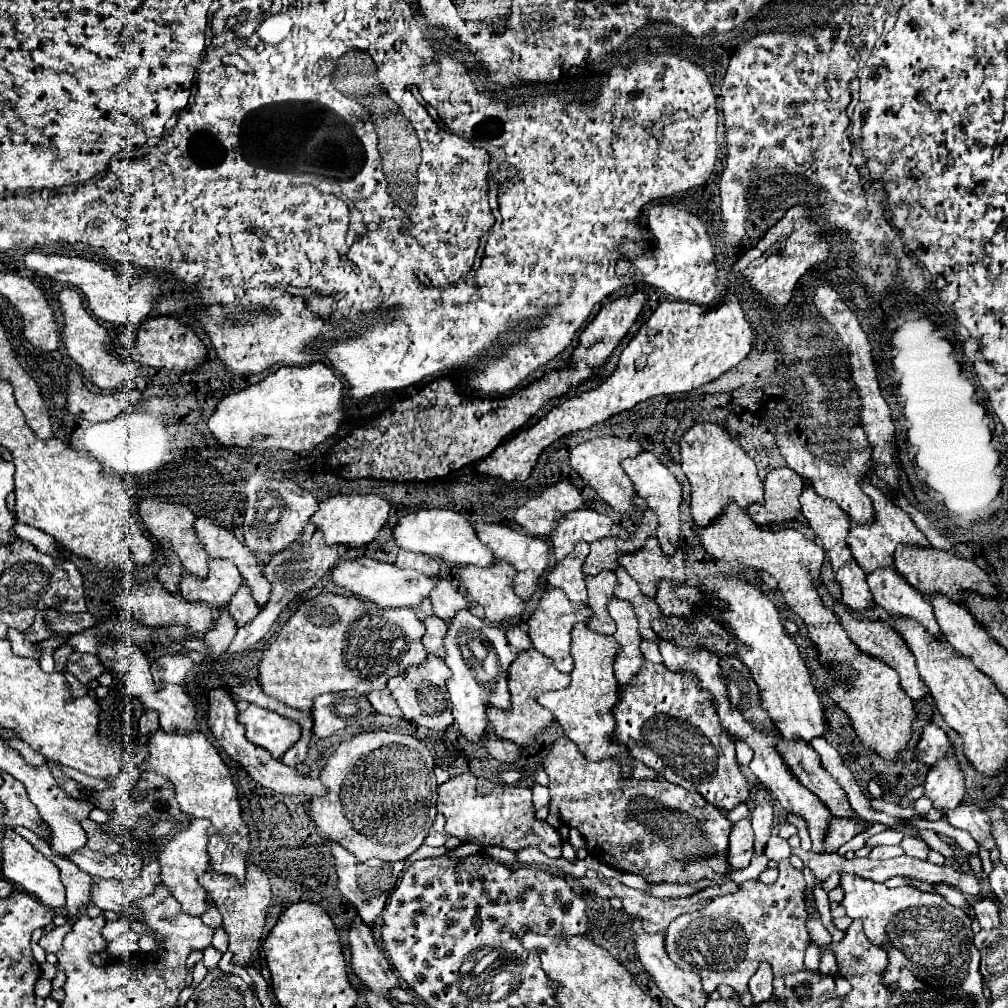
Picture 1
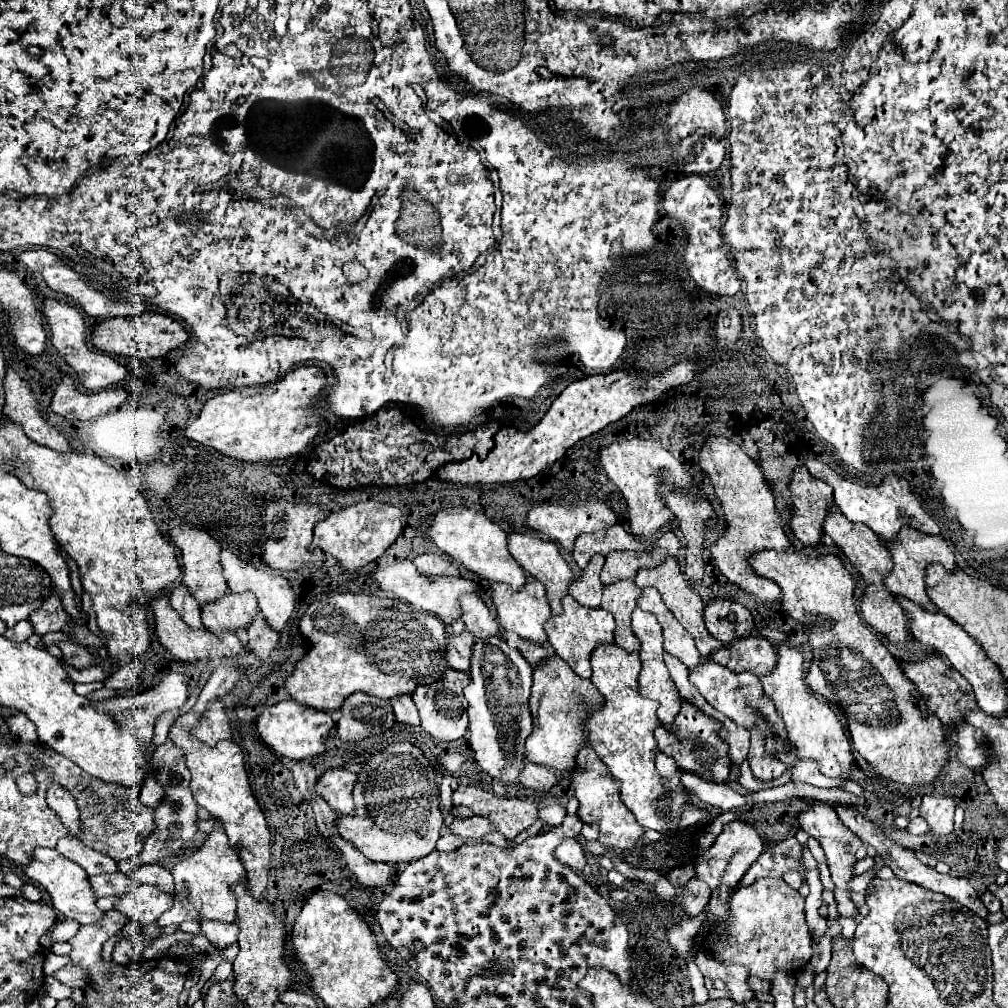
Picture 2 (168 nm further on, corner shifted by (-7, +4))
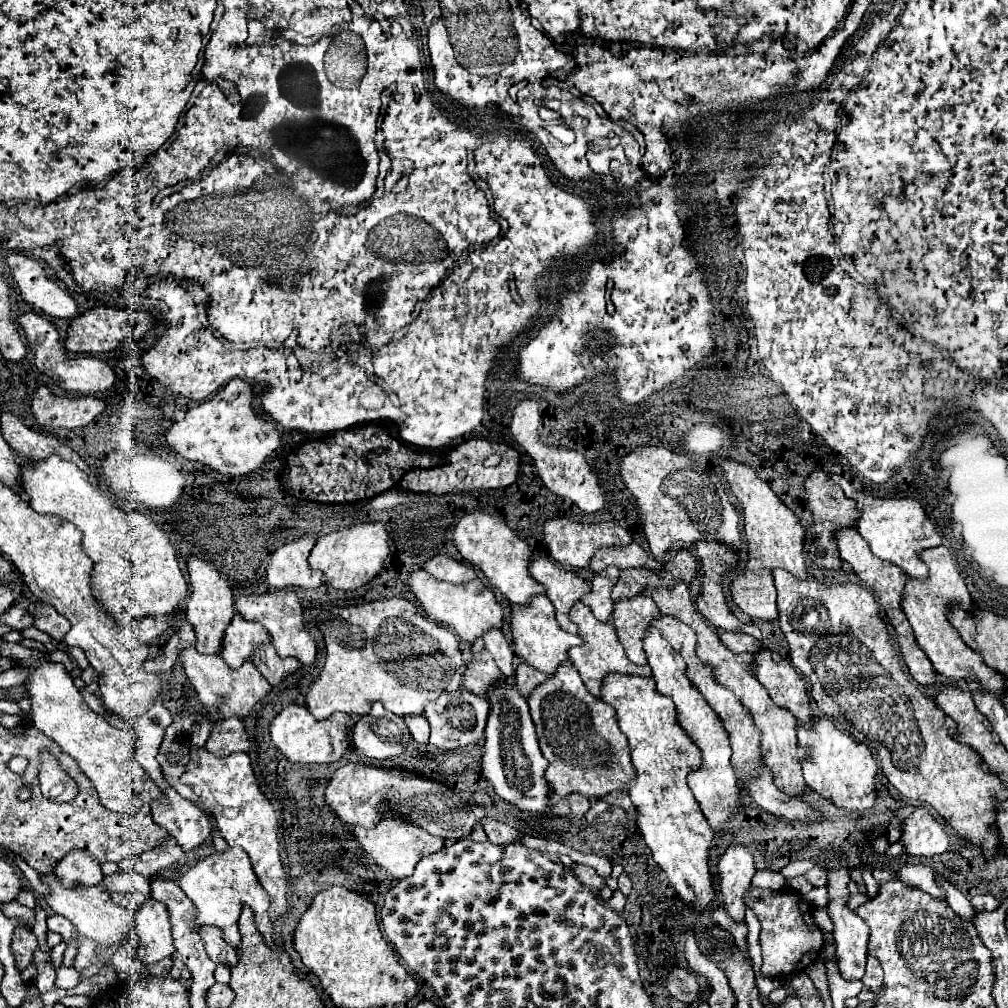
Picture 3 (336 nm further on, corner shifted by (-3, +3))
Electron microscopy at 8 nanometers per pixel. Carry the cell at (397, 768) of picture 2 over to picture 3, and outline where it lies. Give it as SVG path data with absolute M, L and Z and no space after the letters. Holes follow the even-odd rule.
M386 806L386 812L380 812L384 816L380 816L378 824L374 828L364 828L364 826L356 826L352 828L352 836L360 842L360 846L374 858L374 862L384 868L386 872L390 872L394 878L406 878L414 872L414 866L418 864L418 860L422 856L428 856L432 852L438 852L444 842L432 834L428 834L424 828L416 826L410 818L404 818L400 816L400 812L392 814L388 812L388 806Z

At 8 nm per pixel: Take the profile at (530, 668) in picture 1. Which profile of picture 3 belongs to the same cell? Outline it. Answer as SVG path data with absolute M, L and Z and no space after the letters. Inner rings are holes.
M568 660L558 666L558 672L550 674L540 686L532 690L528 698L528 706L530 706L532 720L536 724L540 750L548 760L546 780L556 794L566 796L568 792L576 790L586 798L598 798L612 790L626 790L626 784L634 780L634 766L630 762L630 752L626 750L626 736L622 736L616 724L614 708L586 690L578 670Z

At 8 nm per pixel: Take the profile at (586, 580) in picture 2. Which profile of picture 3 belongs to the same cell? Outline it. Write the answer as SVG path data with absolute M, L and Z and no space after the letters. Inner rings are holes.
M614 566L604 568L594 576L590 584L590 592L580 598L580 602L584 602L600 622L610 622L610 614L614 606L614 600L610 598L610 588L614 580L618 580L618 568Z

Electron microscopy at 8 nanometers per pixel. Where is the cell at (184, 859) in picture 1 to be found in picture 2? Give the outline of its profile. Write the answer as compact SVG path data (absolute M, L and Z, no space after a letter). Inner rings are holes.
M216 825L212 835L206 839L204 847L200 847L192 857L174 865L172 869L174 883L176 883L176 899L174 907L168 915L158 919L158 925L166 927L172 923L182 923L188 919L212 919L234 923L236 919L236 899L230 891L234 883L246 883L246 869L238 857L238 853L228 845L228 837L222 825Z

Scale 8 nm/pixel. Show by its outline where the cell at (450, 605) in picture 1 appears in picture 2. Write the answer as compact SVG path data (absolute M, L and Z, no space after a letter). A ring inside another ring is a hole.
M464 595L462 597L462 609L464 609L462 621L466 623L468 631L476 639L488 641L488 637L500 633L500 627L498 627L496 617L490 613L490 609L484 605L484 601L478 599L476 595L472 595L472 597L470 595Z

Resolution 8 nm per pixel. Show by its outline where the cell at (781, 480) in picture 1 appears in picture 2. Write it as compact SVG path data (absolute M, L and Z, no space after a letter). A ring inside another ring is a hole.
M798 467L790 481L790 493L794 497L790 519L794 535L806 547L818 547L822 539L822 521L830 511L828 507L834 505L830 485L812 477L806 467Z

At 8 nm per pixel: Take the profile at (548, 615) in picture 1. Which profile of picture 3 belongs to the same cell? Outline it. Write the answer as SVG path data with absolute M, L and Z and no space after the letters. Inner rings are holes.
M576 602L570 610L570 620L578 626L578 636L584 640L582 646L574 646L568 650L570 662L574 664L574 668L580 672L584 686L600 696L600 682L608 672L620 672L620 674L638 674L638 676L650 676L650 666L636 666L626 658L626 652L622 648L622 644L618 642L616 630L612 624L604 624L600 620L594 618L594 614L590 612L588 606L584 606L582 602Z

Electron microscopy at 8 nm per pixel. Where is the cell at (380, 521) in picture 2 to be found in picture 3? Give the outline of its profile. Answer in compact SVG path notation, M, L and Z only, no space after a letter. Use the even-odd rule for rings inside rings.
M358 522L348 528L330 532L322 536L310 552L310 566L324 572L324 582L334 586L336 590L356 590L372 580L390 554L388 548L388 532L382 522Z

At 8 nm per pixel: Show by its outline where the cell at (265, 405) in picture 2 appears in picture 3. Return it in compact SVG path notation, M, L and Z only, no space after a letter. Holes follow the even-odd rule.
M238 378L230 380L228 386L224 386L216 396L190 408L186 418L168 430L166 440L170 448L184 458L196 460L222 474L238 476L254 472L262 466L264 458L280 448L282 442L282 432L278 432L268 420L254 412L254 396L256 392L252 384Z

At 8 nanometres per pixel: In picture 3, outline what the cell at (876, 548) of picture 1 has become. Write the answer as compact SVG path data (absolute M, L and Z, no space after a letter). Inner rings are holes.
M936 546L936 548L928 548L928 550L922 550L918 552L918 558L928 566L928 578L926 580L916 580L916 578L910 578L906 580L906 586L902 590L902 612L906 614L912 630L914 630L914 636L916 636L916 642L920 648L924 648L926 656L930 658L932 666L936 672L948 676L950 680L958 682L958 680L964 680L964 678L976 678L984 684L984 688L988 688L990 692L994 694L1002 694L1004 690L1004 678L990 670L984 660L972 652L972 648L968 648L960 634L952 628L952 624L948 622L946 618L946 608L950 602L956 602L960 606L966 606L968 610L972 610L972 600L970 600L970 594L968 594L968 588L964 584L964 578L960 576L960 572L956 570L954 562L952 562L952 556L948 552L946 546Z

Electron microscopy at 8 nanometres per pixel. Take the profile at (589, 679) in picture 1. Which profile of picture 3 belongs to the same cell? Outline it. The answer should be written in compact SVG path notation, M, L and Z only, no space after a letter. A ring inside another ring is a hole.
M610 672L602 680L600 696L616 710L618 726L628 738L630 758L636 770L628 792L636 806L638 830L652 850L654 862L668 874L678 898L696 910L704 910L714 896L708 870L708 850L714 830L708 826L686 784L686 774L700 766L700 750L678 726L674 702L656 692L652 678Z

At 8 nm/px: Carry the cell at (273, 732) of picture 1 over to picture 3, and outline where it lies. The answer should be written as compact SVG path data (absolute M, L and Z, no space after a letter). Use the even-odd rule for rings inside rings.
M288 706L270 724L270 738L274 746L290 760L298 764L324 764L336 762L350 750L350 728L354 718L348 714L334 714L326 720L314 720L314 716L304 706Z

